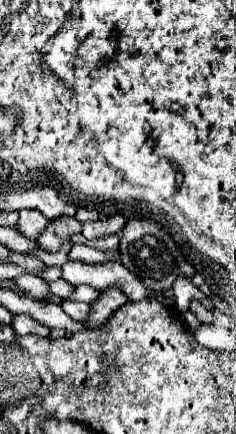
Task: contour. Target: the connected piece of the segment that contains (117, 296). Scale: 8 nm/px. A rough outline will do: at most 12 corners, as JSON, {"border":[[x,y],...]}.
{"border":[[116,287],[100,291],[90,303],[85,323],[98,327],[118,311],[128,297]]}

